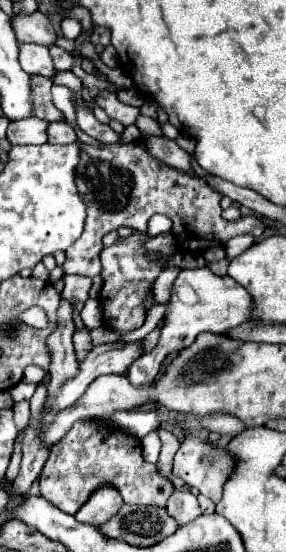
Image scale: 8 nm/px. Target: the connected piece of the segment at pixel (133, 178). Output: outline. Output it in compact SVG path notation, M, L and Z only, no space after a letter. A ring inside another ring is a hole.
M127 143L127 145L81 145L81 159L79 167L75 167L75 183L77 191L83 197L83 203L87 205L87 219L85 219L85 231L83 235L65 251L67 261L63 265L65 275L85 275L85 277L95 277L101 273L101 251L103 251L103 237L111 231L117 231L119 227L133 227L135 231L145 231L147 221L155 213L163 213L173 221L171 233L175 233L177 243L183 249L189 249L191 253L203 253L207 247L213 243L225 245L231 237L251 233L253 237L259 237L263 233L263 223L255 217L241 217L239 221L225 221L221 217L221 207L219 207L219 193L213 191L203 179L193 179L173 167L167 167L159 159L151 157L143 145L139 143Z

